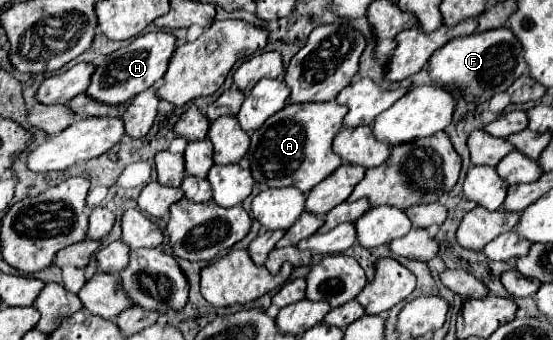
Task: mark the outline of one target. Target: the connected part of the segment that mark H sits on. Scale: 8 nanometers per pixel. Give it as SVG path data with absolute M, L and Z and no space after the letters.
M165 31L145 33L145 35L135 37L129 47L111 53L109 57L105 57L97 65L87 93L91 97L95 97L97 101L103 101L103 103L109 103L109 105L117 105L117 103L123 103L123 101L135 97L137 93L145 91L145 89L153 87L159 79L165 77L167 67L169 67L169 59L171 59L171 55L177 49L175 43L177 43L175 35L165 33Z

